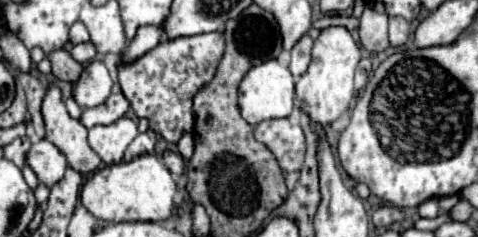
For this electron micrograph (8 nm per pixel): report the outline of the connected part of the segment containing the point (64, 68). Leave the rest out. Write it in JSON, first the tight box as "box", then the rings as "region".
{"box":[46,49,82,83],"region":[[[58,49],[58,51],[52,51],[46,55],[52,63],[52,75],[56,79],[62,79],[62,81],[70,81],[74,83],[80,73],[82,73],[82,65],[70,55],[70,51],[66,49]]]}

